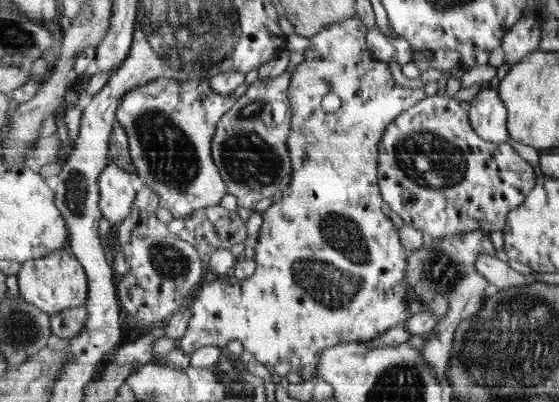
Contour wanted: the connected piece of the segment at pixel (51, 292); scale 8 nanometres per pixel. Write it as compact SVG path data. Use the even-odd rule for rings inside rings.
M70 245L64 249L55 249L55 252L41 259L25 262L17 273L17 284L27 301L51 316L67 308L85 305L89 293L88 275Z

